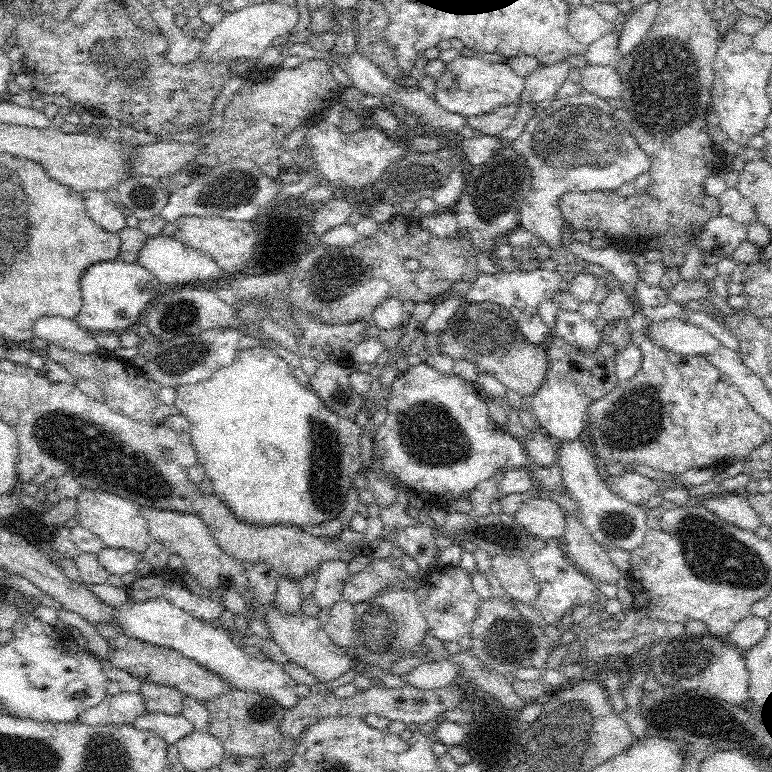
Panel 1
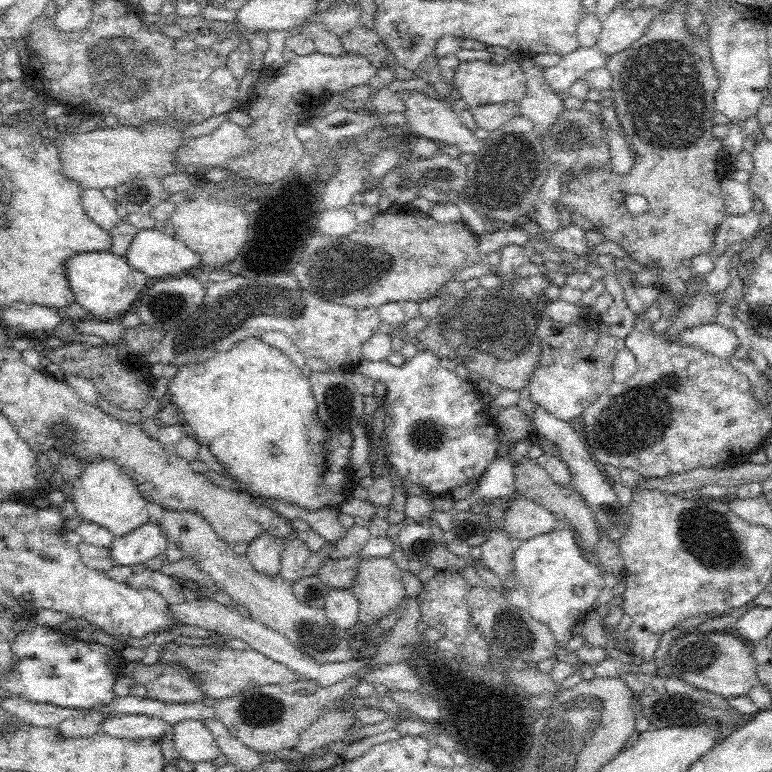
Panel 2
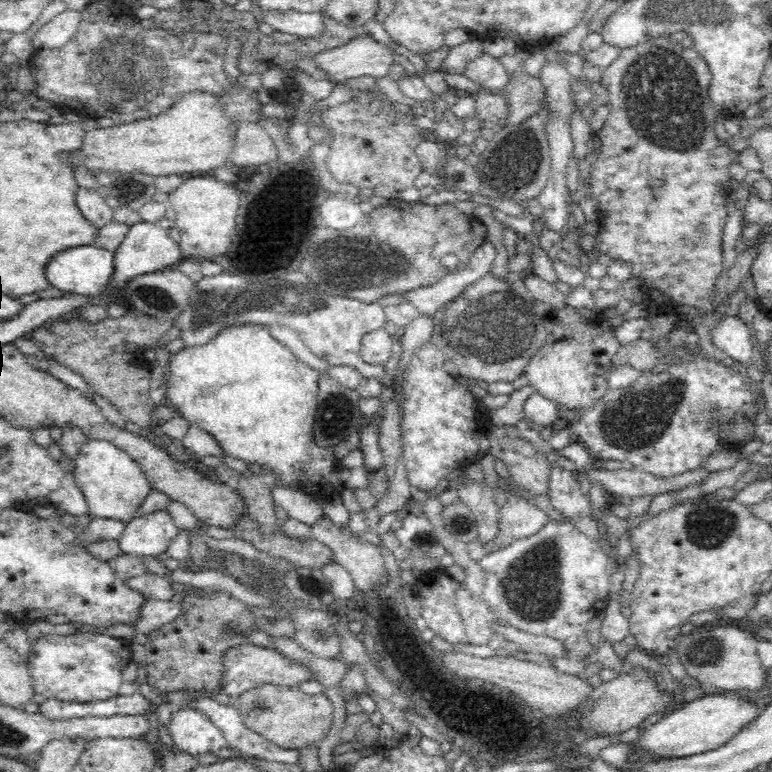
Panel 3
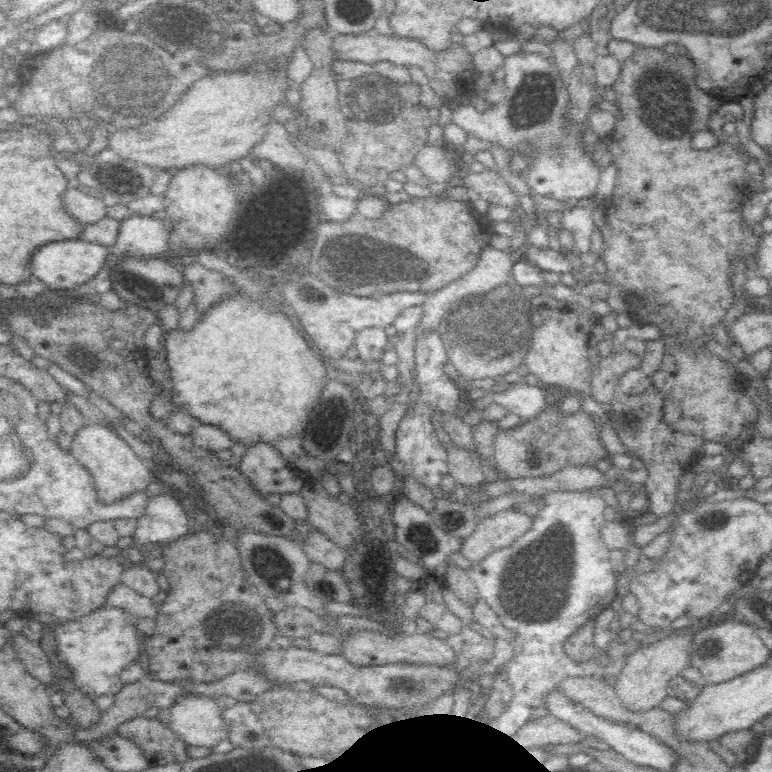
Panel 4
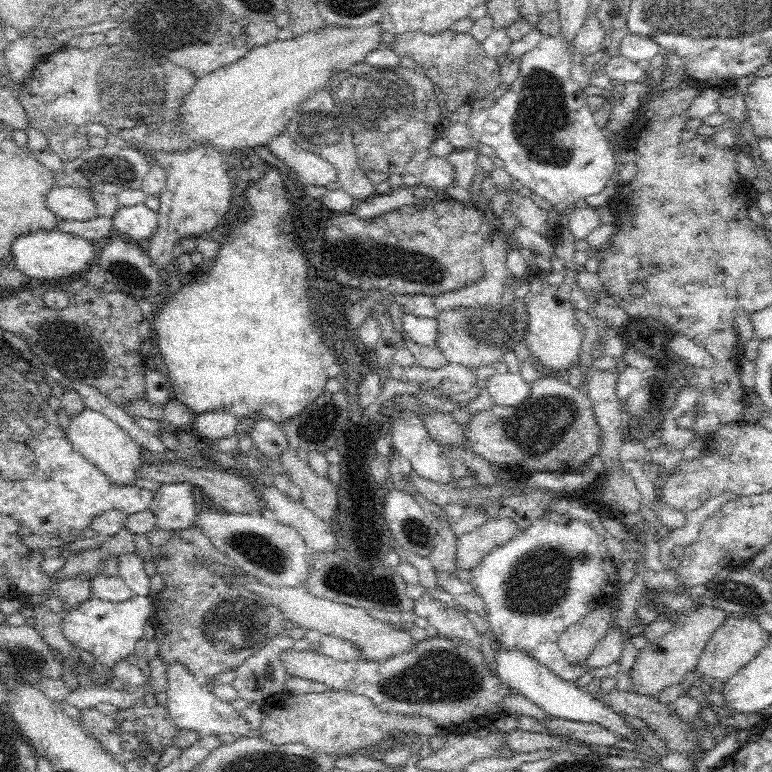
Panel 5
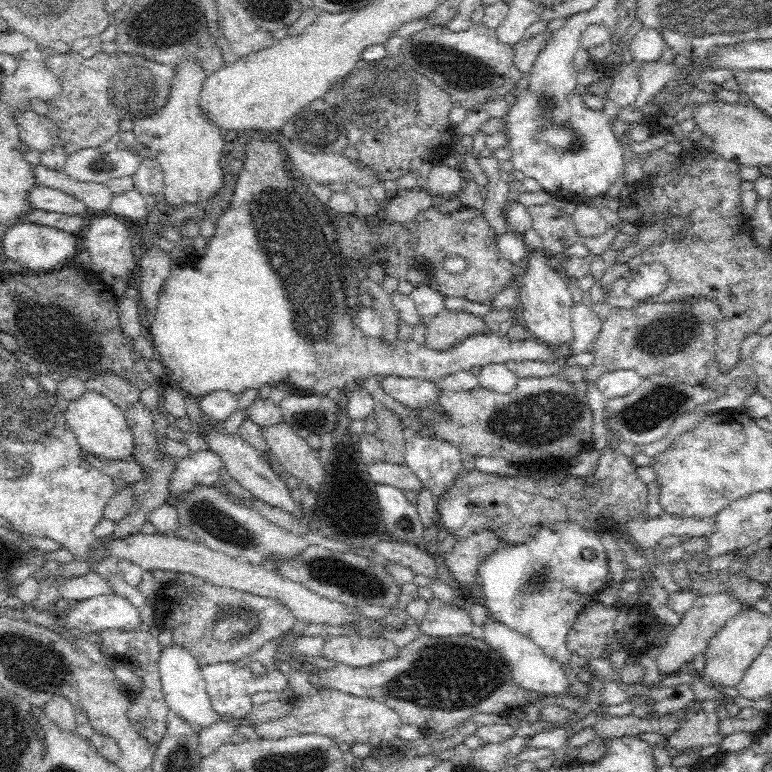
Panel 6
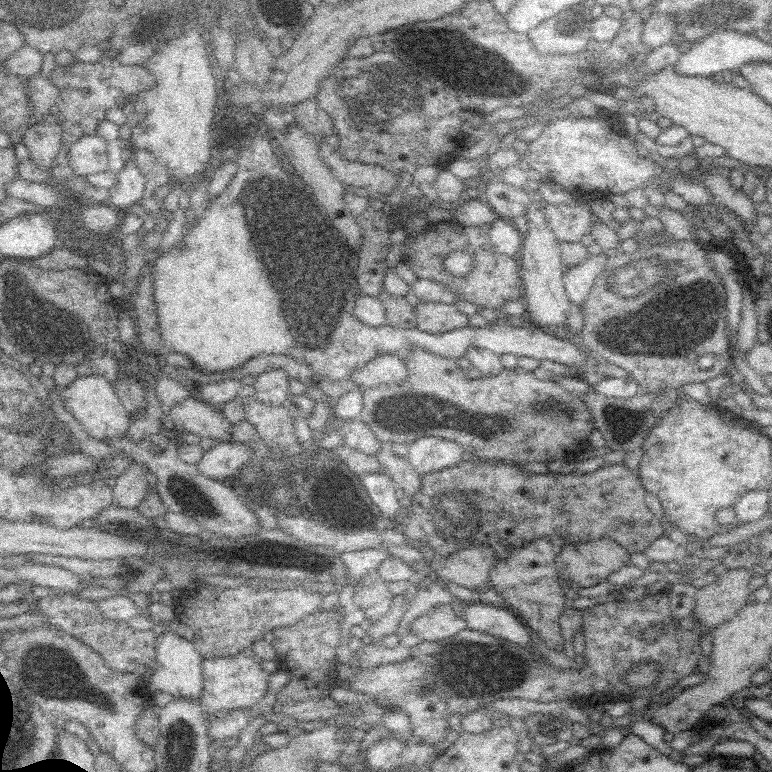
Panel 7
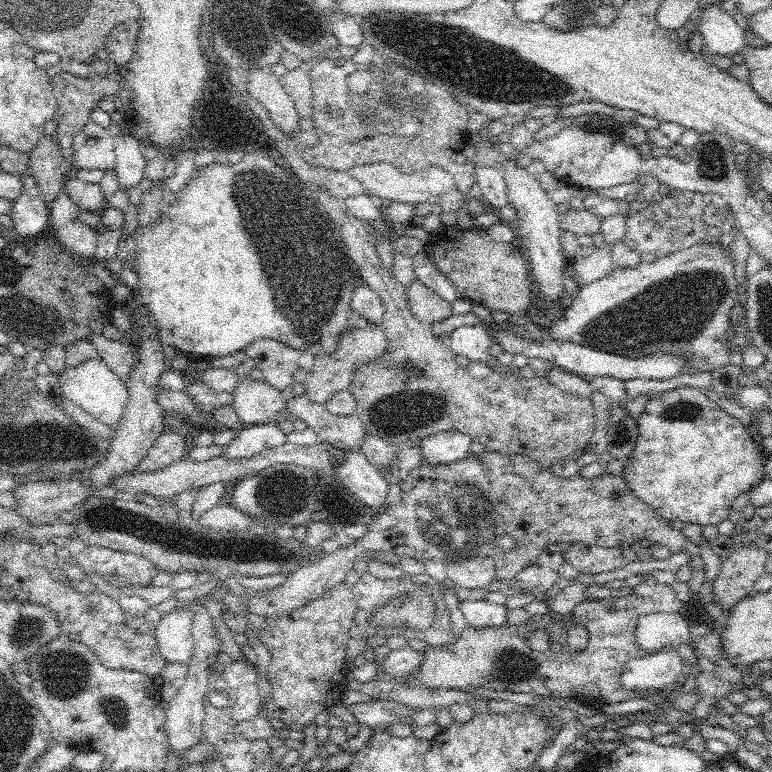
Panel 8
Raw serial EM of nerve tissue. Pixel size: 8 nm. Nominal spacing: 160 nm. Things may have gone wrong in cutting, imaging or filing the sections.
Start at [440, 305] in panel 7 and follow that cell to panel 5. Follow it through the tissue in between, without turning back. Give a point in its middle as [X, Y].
[471, 337]

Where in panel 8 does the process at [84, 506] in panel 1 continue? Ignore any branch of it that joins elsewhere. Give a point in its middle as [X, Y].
[94, 387]

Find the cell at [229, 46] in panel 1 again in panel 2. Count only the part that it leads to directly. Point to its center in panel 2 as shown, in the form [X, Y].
[290, 7]

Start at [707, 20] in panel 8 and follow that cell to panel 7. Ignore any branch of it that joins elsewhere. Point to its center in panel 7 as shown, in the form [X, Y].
[721, 51]

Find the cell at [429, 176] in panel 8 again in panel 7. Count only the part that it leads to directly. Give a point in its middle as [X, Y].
[368, 178]

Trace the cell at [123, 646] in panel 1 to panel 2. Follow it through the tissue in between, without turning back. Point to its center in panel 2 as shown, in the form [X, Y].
[222, 672]

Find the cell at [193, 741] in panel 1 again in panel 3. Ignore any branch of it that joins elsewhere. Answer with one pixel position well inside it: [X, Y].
[194, 733]

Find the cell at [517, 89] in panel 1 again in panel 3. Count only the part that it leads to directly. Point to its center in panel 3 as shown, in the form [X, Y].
[487, 70]

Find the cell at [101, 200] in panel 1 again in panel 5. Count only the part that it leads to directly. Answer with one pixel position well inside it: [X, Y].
[66, 202]

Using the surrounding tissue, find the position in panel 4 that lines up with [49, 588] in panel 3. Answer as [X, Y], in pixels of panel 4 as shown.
[49, 588]

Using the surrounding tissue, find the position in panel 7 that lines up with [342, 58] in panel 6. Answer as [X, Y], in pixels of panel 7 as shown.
[342, 58]

